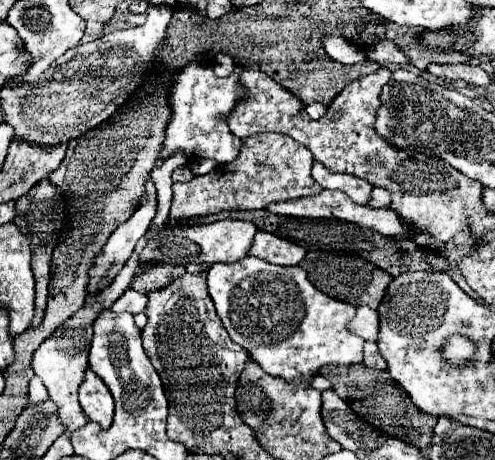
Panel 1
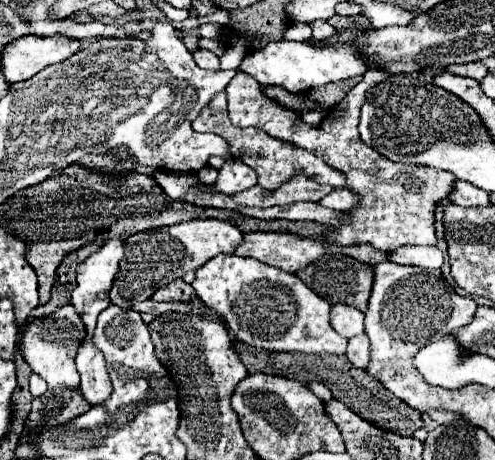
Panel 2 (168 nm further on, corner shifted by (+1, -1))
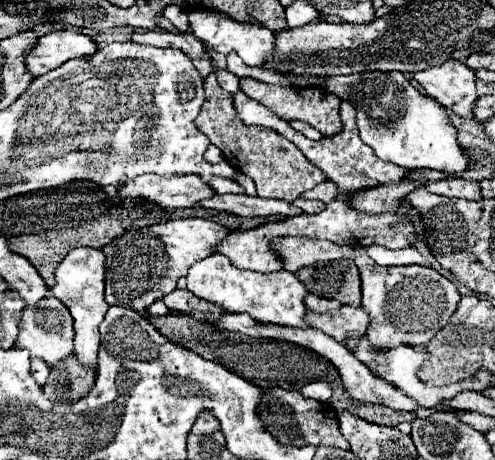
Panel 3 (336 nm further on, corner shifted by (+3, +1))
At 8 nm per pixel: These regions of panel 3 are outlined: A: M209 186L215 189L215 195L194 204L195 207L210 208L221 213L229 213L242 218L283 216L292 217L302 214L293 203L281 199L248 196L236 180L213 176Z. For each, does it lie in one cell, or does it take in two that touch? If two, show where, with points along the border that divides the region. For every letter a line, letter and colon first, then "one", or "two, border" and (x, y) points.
A: two, border (215, 193), (230, 192), (245, 193)

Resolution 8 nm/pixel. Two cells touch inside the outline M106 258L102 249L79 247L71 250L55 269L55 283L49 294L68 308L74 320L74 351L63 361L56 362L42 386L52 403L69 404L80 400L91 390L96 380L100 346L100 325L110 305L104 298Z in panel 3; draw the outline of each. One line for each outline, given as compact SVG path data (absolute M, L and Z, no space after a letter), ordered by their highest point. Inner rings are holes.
M79 247L71 250L55 269L55 283L49 294L68 308L74 320L74 351L80 365L97 368L100 325L110 305L104 298L106 258L102 249Z
M72 351L70 356L51 368L42 389L52 403L69 404L82 399L95 380L96 369L80 365L75 351Z

